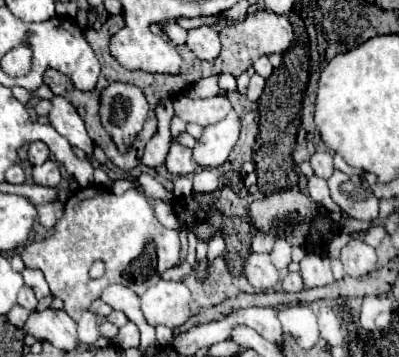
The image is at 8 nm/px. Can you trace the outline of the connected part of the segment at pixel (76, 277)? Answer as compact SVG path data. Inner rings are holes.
M96 185L76 191L68 205L64 205L64 215L56 223L54 233L48 235L42 241L34 241L30 245L24 245L22 259L26 267L38 267L42 269L50 291L54 297L64 301L64 311L78 321L82 313L100 297L100 291L110 283L124 283L138 295L146 291L154 281L158 281L158 275L178 263L180 253L180 239L174 229L166 229L154 215L152 205L148 203L146 195L140 193L136 187L128 189L122 195L114 195L106 189L100 189ZM148 245L154 245L156 249L156 273L148 279L140 275L140 281L136 279L124 279L124 271L130 267L134 259L138 259ZM94 261L104 261L106 273L100 279L90 279L88 271Z

